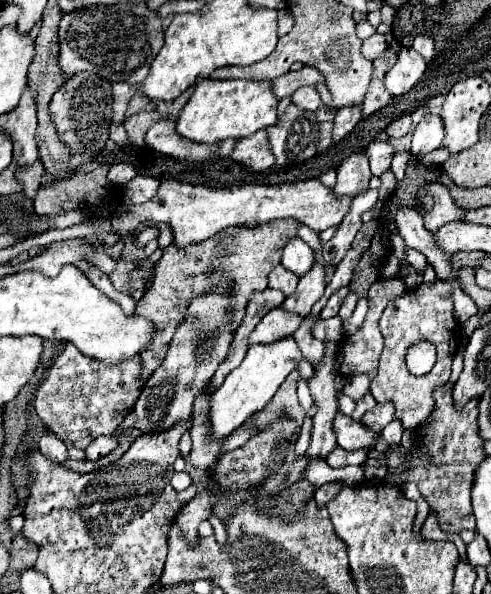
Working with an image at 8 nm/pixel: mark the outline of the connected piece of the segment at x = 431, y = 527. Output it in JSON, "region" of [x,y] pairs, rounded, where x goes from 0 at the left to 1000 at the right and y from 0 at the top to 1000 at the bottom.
{"region":[[[876,864],[857,889],[862,904],[870,909],[921,911],[931,921],[935,936],[955,946],[949,933],[949,916],[939,909],[937,902],[927,897],[902,896],[894,889],[892,879],[888,875],[890,872],[886,864]]]}

